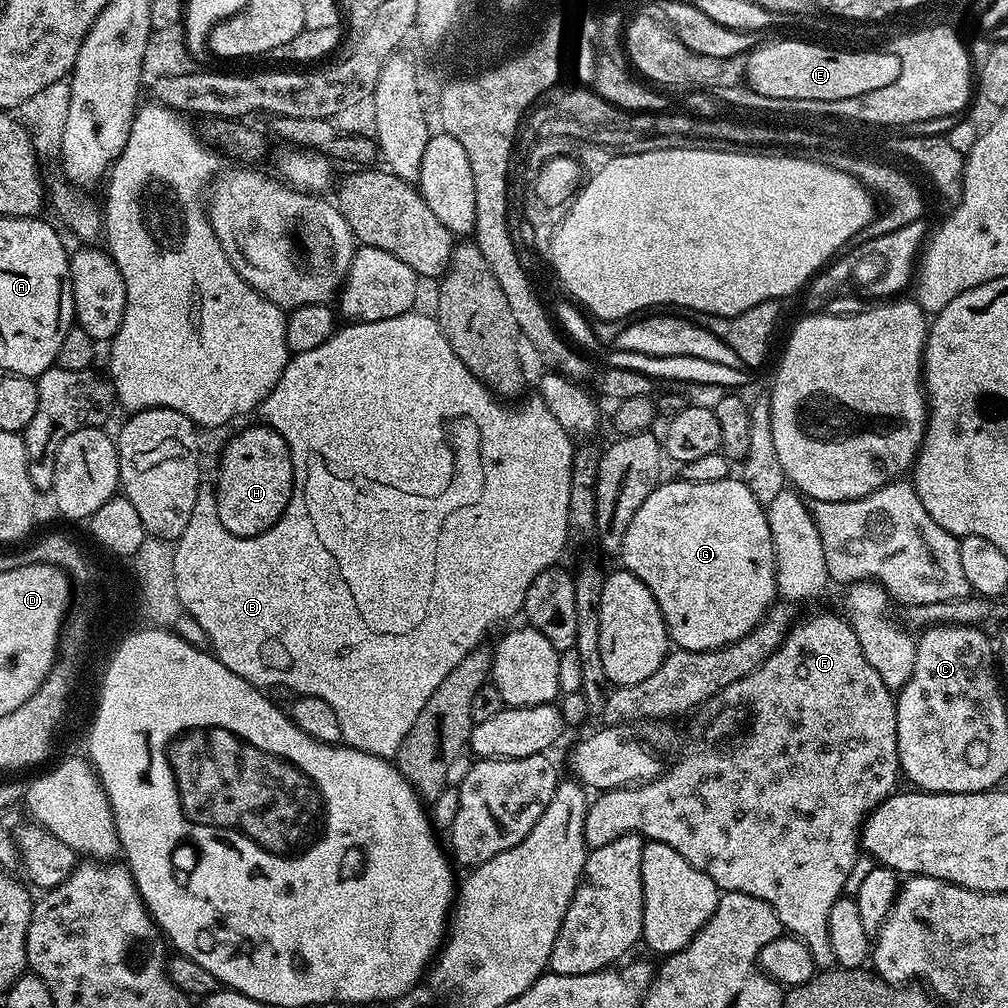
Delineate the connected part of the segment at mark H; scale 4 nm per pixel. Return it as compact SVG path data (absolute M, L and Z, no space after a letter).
M256 422L233 438L226 446L220 459L220 471L214 477L214 507L218 510L218 518L222 518L222 526L235 536L257 536L266 531L286 510L292 497L292 459L290 450L273 428Z

